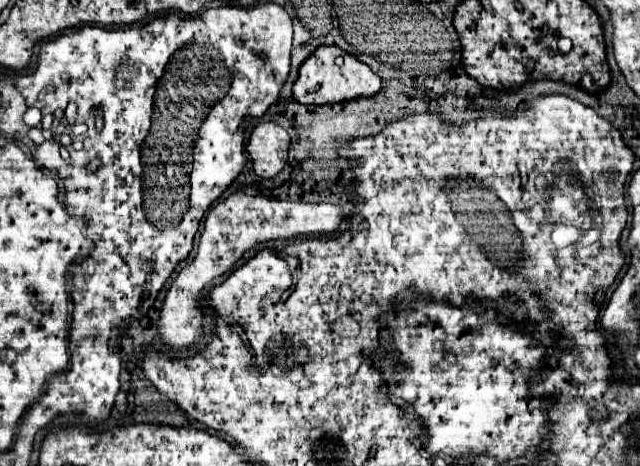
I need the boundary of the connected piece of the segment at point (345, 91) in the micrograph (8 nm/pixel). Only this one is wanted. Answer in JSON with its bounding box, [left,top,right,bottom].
[292,47,382,105]

